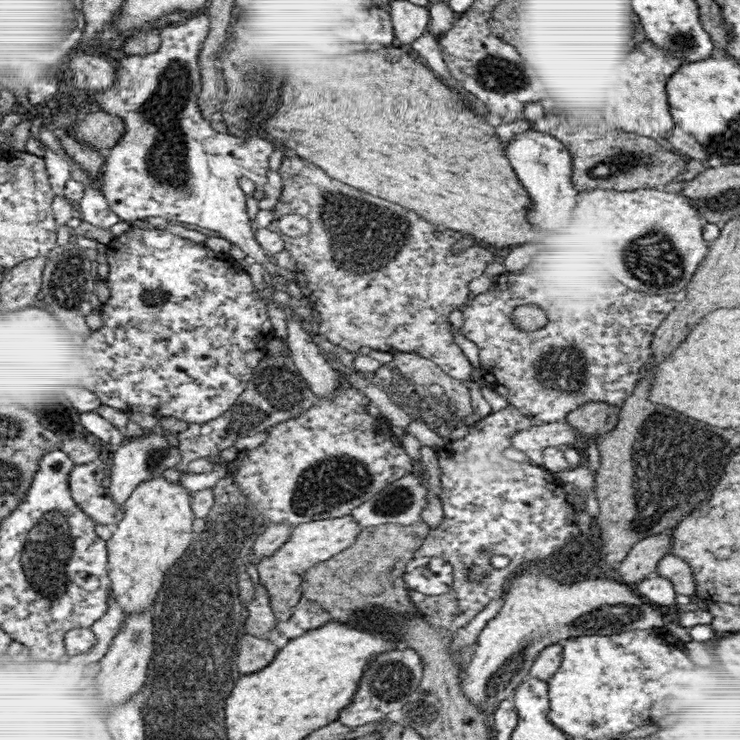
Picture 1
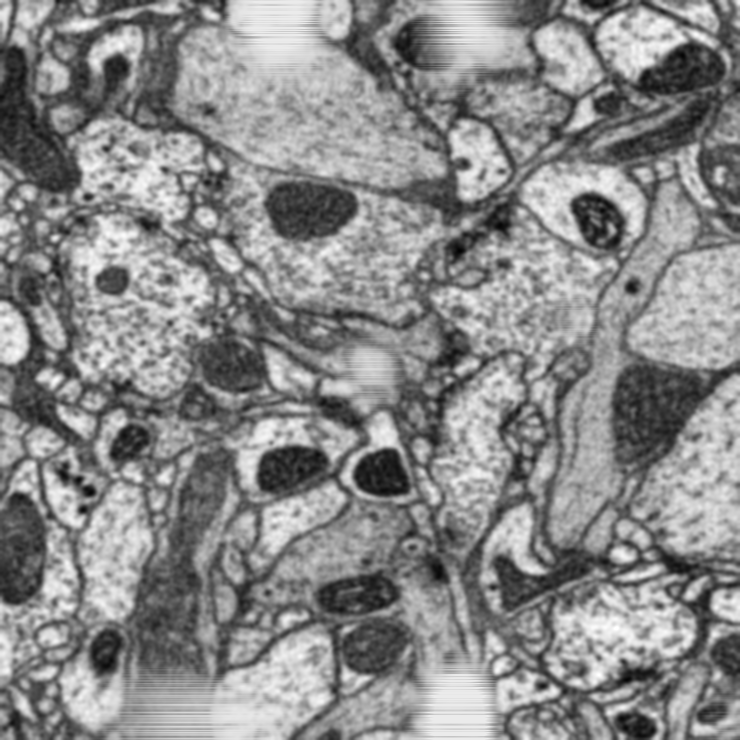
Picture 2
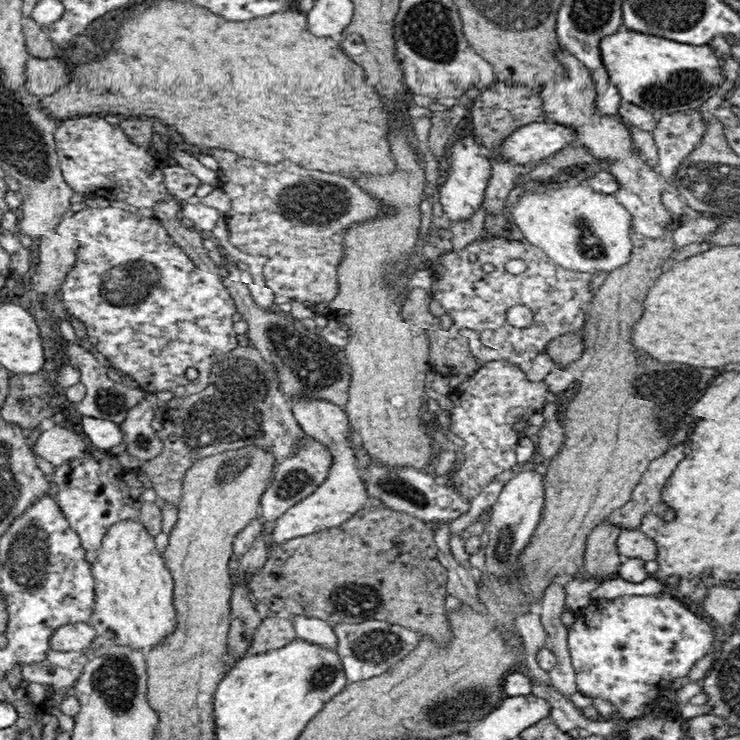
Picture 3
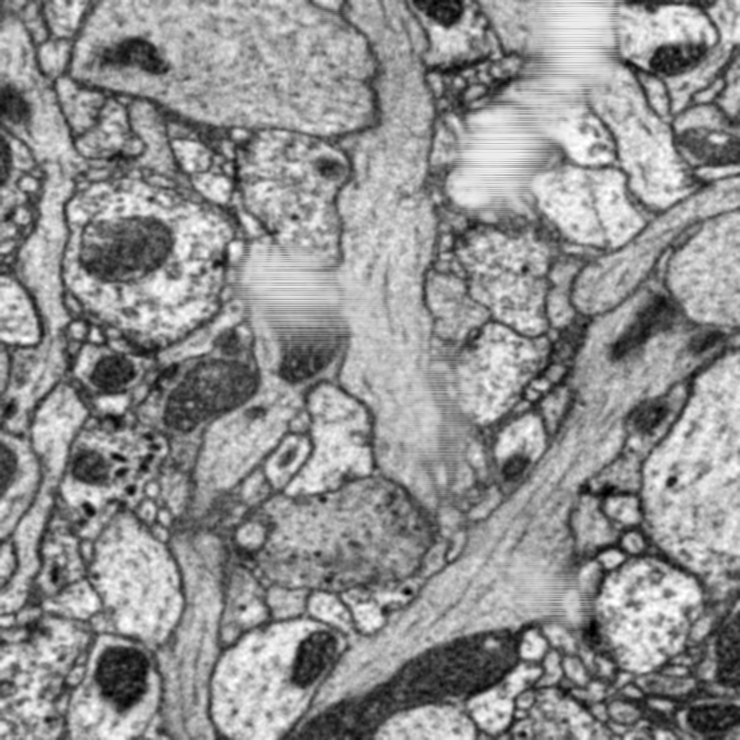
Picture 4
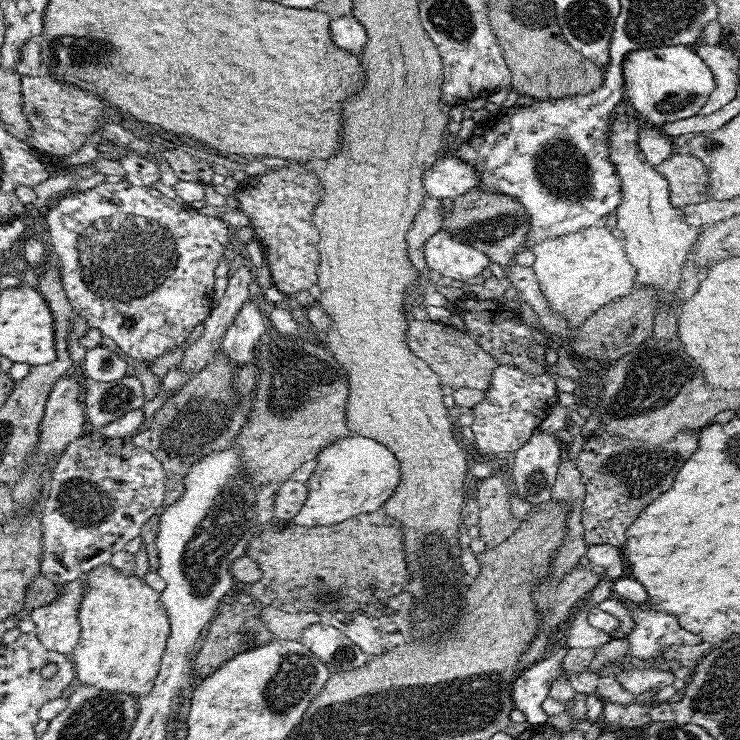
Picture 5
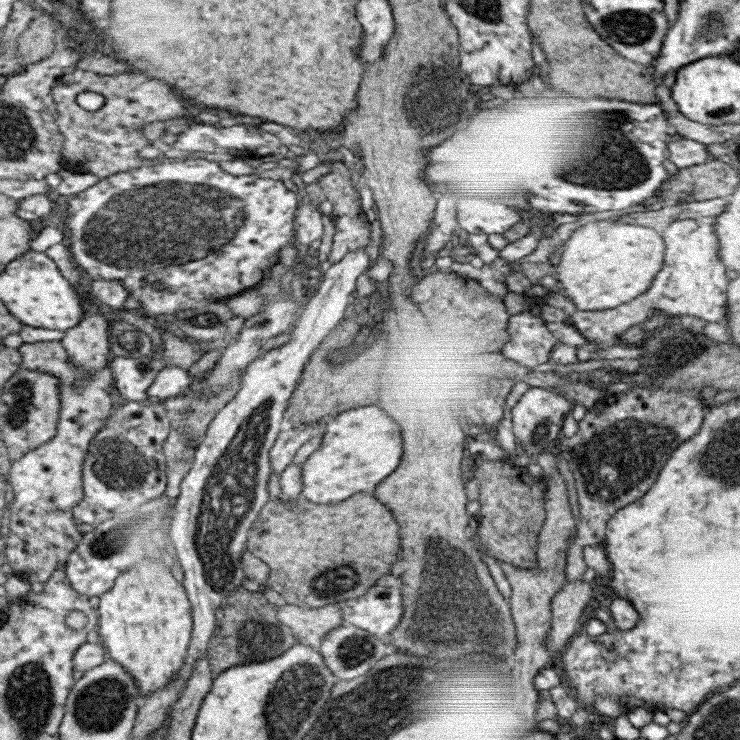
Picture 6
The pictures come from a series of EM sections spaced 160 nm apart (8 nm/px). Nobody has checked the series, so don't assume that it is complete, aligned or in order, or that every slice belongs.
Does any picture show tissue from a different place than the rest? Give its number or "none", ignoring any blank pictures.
none

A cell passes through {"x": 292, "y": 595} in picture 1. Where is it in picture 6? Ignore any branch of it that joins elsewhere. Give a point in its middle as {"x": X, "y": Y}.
{"x": 358, "y": 450}

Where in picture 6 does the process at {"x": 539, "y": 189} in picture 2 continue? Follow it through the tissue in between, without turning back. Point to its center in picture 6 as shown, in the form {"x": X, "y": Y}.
{"x": 610, "y": 262}

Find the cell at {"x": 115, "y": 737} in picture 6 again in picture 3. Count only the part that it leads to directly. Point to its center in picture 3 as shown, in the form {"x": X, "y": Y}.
{"x": 116, "y": 722}

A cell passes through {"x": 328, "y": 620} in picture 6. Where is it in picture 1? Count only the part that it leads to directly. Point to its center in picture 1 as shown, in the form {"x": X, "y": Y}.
{"x": 255, "y": 653}

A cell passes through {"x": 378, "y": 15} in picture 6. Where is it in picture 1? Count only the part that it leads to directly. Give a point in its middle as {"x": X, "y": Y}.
{"x": 410, "y": 22}

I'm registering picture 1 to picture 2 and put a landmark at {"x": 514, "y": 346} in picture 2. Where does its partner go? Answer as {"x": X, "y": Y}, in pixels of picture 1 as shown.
{"x": 549, "y": 386}

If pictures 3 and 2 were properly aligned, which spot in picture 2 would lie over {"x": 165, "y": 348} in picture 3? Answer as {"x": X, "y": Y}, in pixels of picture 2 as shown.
{"x": 154, "y": 338}

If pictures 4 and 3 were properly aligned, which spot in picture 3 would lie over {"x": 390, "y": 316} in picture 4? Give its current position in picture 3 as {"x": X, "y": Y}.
{"x": 399, "y": 354}

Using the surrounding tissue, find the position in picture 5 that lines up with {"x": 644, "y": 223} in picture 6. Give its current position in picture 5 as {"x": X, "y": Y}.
{"x": 604, "y": 247}

